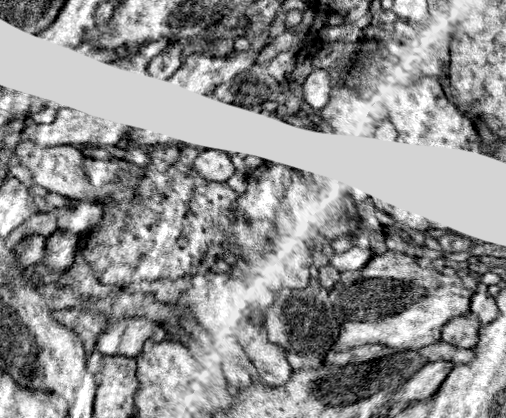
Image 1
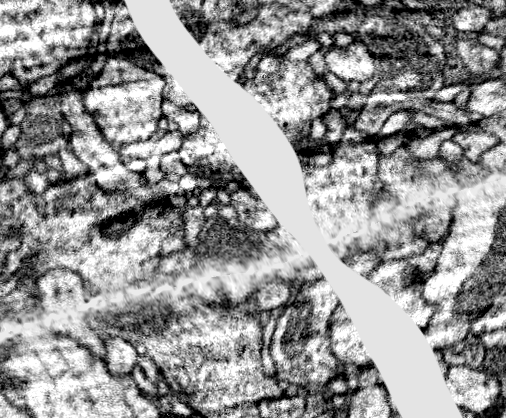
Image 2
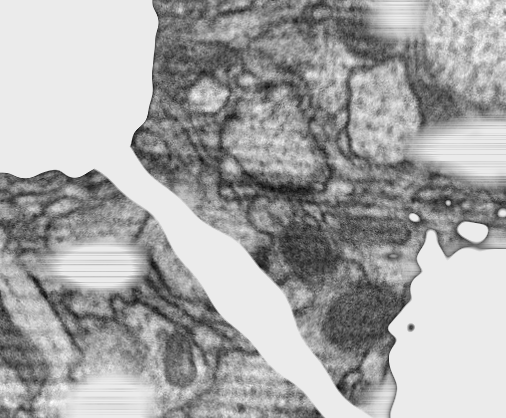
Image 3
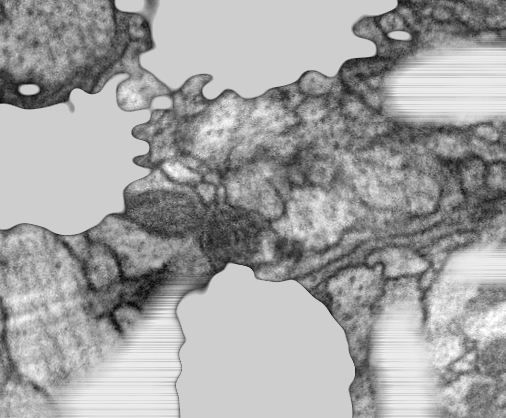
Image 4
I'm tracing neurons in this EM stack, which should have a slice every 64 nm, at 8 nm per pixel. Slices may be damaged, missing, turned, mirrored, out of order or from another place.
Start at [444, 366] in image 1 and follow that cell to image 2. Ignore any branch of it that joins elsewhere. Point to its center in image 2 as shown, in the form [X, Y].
[120, 356]

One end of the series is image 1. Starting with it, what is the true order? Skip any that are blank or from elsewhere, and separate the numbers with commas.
1, 4, 3, 2

